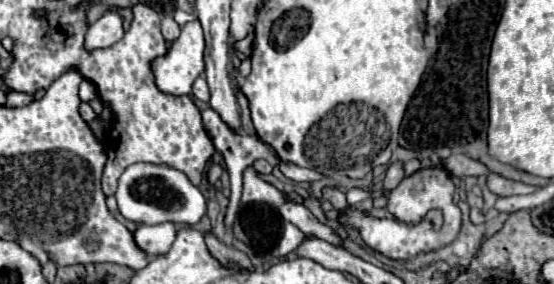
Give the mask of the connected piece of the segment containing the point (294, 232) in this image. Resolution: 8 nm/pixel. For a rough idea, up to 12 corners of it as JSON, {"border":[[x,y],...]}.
{"border":[[285,223],[279,241],[279,255],[293,253],[307,235]]}

